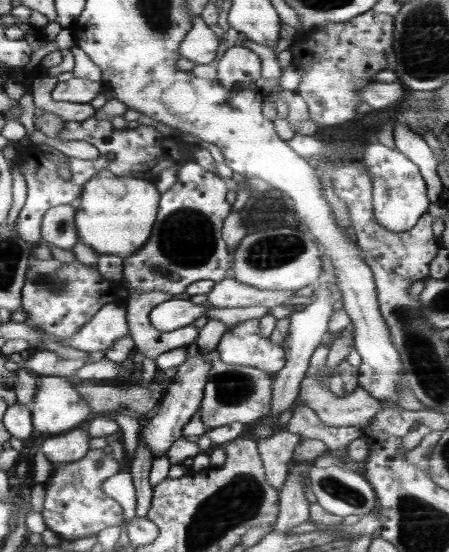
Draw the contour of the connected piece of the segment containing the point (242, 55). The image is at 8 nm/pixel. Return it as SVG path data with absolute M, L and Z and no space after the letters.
M233 46L219 59L216 71L217 78L231 87L235 83L251 86L260 79L262 63L260 57L245 46Z

